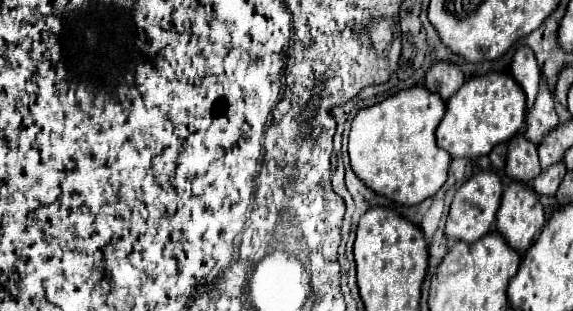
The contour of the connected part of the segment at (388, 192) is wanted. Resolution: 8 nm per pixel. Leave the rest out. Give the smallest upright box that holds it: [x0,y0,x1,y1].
[349,87,449,205]

